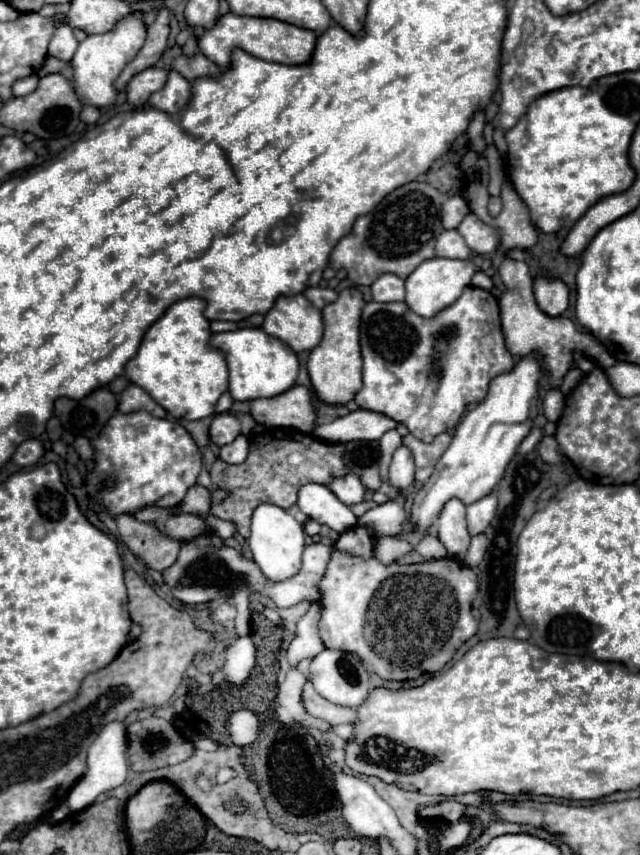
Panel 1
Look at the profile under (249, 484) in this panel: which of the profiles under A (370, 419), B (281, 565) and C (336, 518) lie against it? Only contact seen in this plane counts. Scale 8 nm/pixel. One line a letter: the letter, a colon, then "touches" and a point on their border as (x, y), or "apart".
A: touches (326, 441)
B: touches (257, 506)
C: touches (306, 483)

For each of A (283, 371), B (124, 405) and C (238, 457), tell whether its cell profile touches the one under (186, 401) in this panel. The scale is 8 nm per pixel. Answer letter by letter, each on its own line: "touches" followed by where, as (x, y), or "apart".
A: touches (225, 359)
B: touches (149, 395)
C: apart

